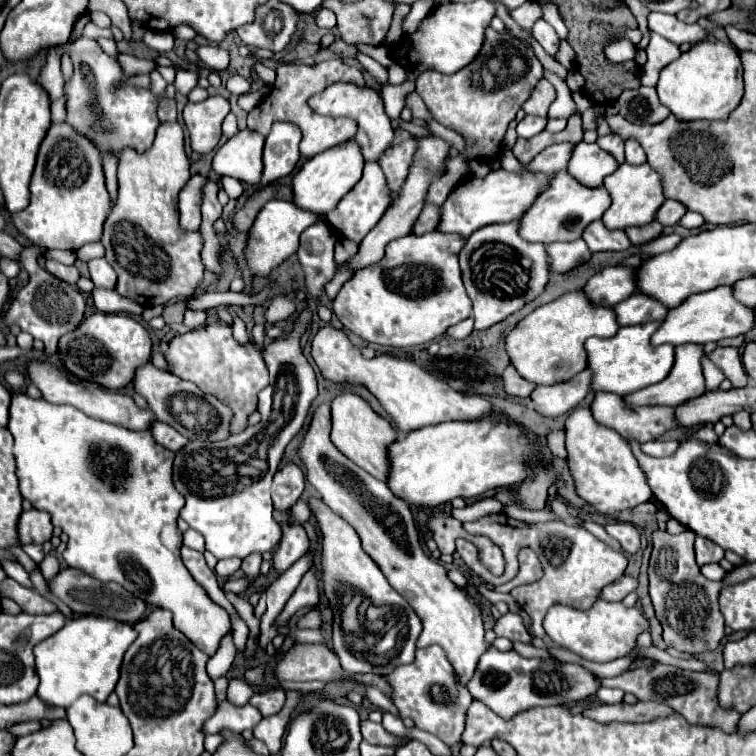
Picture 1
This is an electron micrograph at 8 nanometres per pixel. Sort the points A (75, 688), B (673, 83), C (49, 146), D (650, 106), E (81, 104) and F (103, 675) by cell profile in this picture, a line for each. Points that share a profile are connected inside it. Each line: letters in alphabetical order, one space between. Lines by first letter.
A F
B
C
D
E

